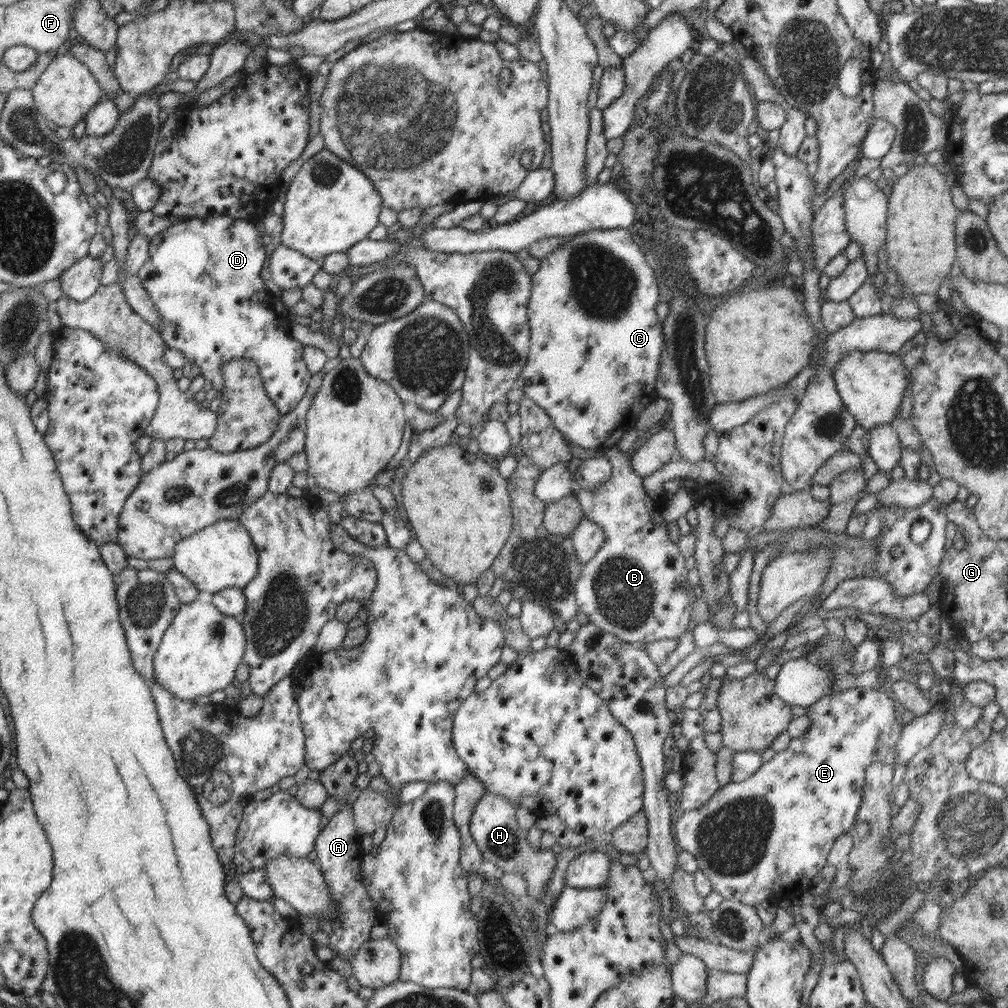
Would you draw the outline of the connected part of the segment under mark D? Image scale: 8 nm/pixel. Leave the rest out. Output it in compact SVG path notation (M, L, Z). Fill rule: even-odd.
M210 216L210 218L190 217L185 221L178 221L176 224L171 224L166 230L156 233L149 240L149 255L150 258L142 265L138 271L137 277L140 279L145 291L151 296L154 306L159 314L159 328L156 330L165 340L165 343L170 348L175 348L184 354L186 362L196 365L201 370L201 375L212 382L212 386L219 392L223 390L222 366L235 359L247 359L254 362L254 365L259 368L260 376L262 377L264 390L267 392L268 398L276 405L280 414L285 415L287 412L294 410L300 399L305 395L306 388L312 373L307 369L303 360L303 346L300 342L293 339L290 335L292 316L288 307L280 302L274 304L274 297L270 297L270 291L260 278L260 270L264 268L266 257L270 253L270 249L262 243L262 236L256 230L256 224L248 219L232 219L228 216Z

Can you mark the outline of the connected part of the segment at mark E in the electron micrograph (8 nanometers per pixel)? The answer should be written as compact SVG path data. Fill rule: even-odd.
M858 688L844 689L838 694L824 696L807 709L806 715L811 725L806 734L798 738L791 738L789 745L782 751L777 752L771 760L762 763L762 766L750 778L742 782L730 782L721 786L702 806L689 810L680 811L678 819L673 823L673 836L675 843L682 850L689 852L697 860L698 868L710 879L713 890L720 893L725 899L736 899L748 906L756 906L765 901L779 903L783 900L798 900L804 892L814 884L814 876L826 866L828 853L833 848L838 836L848 834L855 823L857 812L862 800L863 786L865 783L866 769L875 762L884 762L895 766L897 760L897 744L903 726L896 721L895 703L888 698L883 689Z

